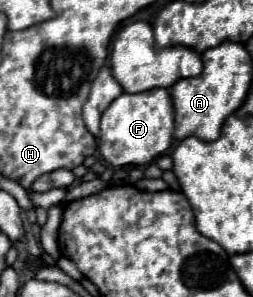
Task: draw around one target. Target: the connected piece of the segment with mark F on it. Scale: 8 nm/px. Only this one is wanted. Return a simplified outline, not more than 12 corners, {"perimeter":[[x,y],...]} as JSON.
{"perimeter":[[168,88],[118,96],[102,114],[100,154],[146,166],[172,146]]}

